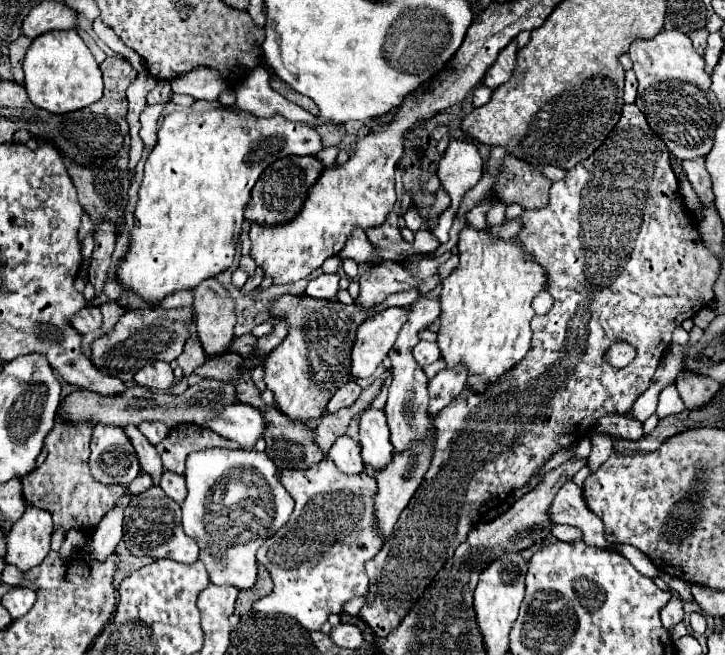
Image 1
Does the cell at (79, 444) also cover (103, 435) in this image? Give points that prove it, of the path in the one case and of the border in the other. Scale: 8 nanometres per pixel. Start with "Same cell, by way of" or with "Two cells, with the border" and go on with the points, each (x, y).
Two cells, with the border (93, 426), (90, 445), (91, 455), (88, 461), (92, 477), (104, 485), (127, 487), (140, 474)

